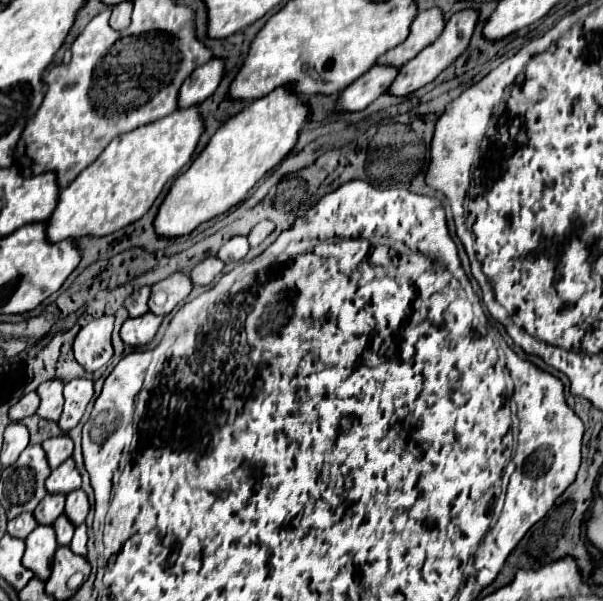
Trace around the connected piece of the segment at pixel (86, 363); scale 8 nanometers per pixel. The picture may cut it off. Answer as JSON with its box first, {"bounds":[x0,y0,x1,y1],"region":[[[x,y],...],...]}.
{"bounds":[73,315,115,373],"region":[[[111,315],[101,317],[101,319],[91,321],[77,333],[73,351],[75,351],[77,363],[87,373],[95,373],[113,357],[113,347],[111,347],[113,321],[115,321],[115,317],[111,317]]]}

